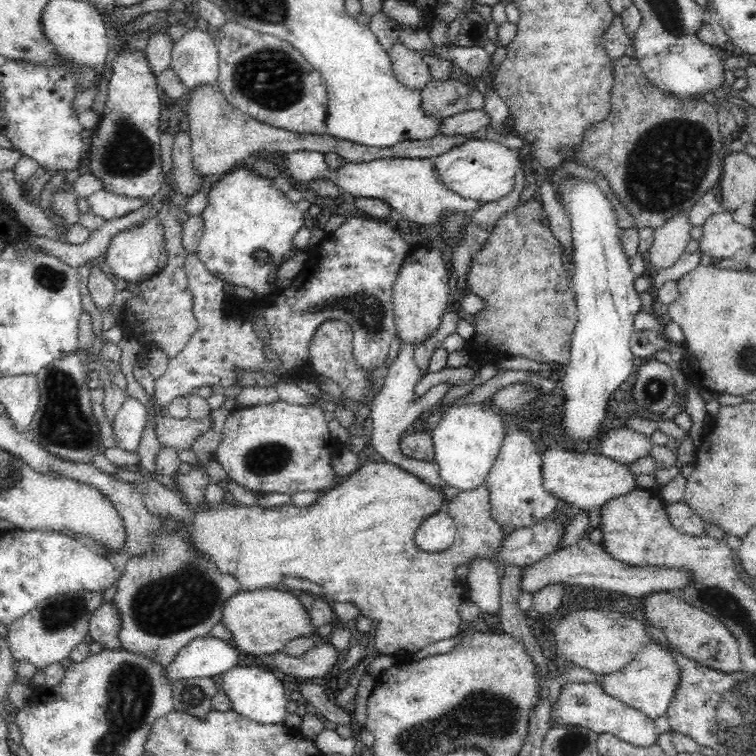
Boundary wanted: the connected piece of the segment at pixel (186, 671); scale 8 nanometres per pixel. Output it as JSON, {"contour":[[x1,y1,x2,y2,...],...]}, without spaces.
{"contour":[[208,634,181,648,176,658,165,666,165,675,172,685,186,678,212,678,235,667,240,658,242,654,236,646]]}

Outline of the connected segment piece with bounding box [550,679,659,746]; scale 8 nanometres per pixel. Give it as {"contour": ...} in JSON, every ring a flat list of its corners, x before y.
{"contour":[[569,683,563,687,557,700,557,705,551,707,550,717,553,716,557,725,585,726,596,734,612,733,616,738,632,746,652,746,657,742,658,734,654,731,654,721,643,712,630,708,624,703,608,696,599,683]]}

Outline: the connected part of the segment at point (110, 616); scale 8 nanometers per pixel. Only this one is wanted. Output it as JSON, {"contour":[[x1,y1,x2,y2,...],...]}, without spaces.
{"contour":[[102,603,89,618,88,634,102,649,120,650,121,618,113,603]]}

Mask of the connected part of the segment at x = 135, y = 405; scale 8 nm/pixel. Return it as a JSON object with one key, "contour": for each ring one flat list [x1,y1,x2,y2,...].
{"contour":[[126,398,116,414,113,432,115,444,126,452,138,452,138,446,147,424,147,410,136,398]]}

